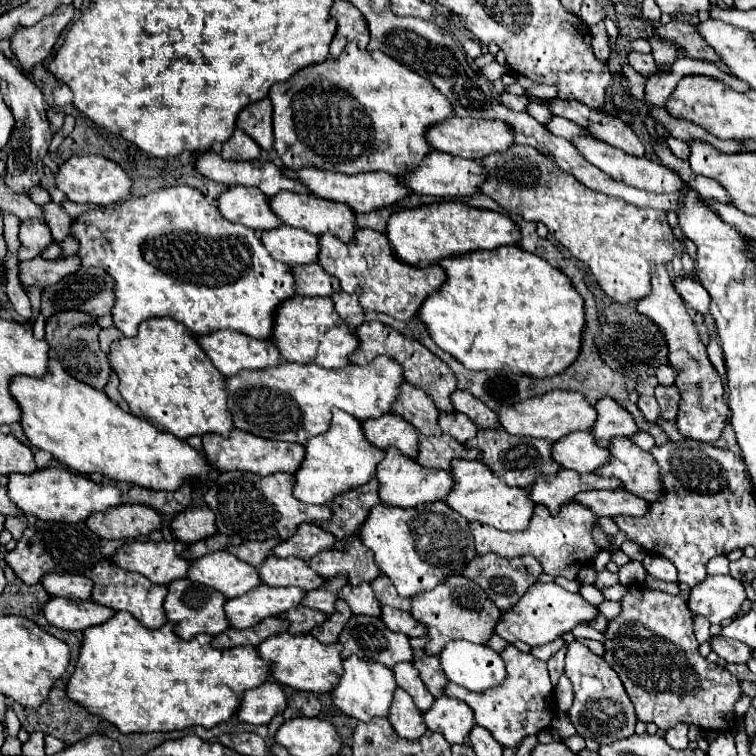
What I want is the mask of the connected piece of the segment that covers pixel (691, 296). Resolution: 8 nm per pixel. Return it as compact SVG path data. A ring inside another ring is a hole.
M681 276L681 278L675 278L673 284L675 284L675 290L681 294L681 298L683 298L683 302L687 306L691 306L695 312L699 312L703 316L709 314L711 298L709 298L709 294L703 290L703 286L697 280Z

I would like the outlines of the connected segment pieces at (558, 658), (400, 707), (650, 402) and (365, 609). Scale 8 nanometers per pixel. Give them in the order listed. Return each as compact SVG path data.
M565 646L547 662L547 666L549 666L549 674L551 674L551 682L553 682L553 686L557 686L557 682L559 682L559 678L563 676L563 658L565 658Z
M397 688L397 694L393 698L389 722L393 724L395 732L401 738L411 740L411 742L419 740L427 732L421 710L417 710L413 698L409 698L409 694L405 694L405 690L401 690L401 688Z
M641 396L637 406L639 406L639 410L643 412L643 416L649 422L657 422L657 418L659 418L659 404L657 404L655 396Z
M369 584L361 586L345 586L341 590L341 598L349 602L353 614L363 614L363 616L379 616L381 614L381 602L377 602L375 592Z

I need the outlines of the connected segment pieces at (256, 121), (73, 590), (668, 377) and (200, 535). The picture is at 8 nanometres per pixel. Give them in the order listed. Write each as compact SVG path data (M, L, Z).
M269 98L253 102L237 116L237 128L249 134L263 150L271 150L273 148L271 116L273 116L273 104Z
M47 574L41 582L51 596L89 600L93 594L93 582L81 574Z
M667 362L665 364L659 364L657 366L657 380L659 380L659 384L663 384L663 386L671 386L673 382L675 382L675 378L677 378L677 370L673 370L673 366L669 366Z
M189 508L175 516L175 520L171 522L171 532L177 540L185 544L195 544L217 534L215 514L209 508Z

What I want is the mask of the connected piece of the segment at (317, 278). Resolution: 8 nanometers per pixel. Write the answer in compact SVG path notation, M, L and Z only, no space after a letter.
M317 262L293 270L297 274L297 294L301 296L331 296L341 290L337 278L331 278Z

